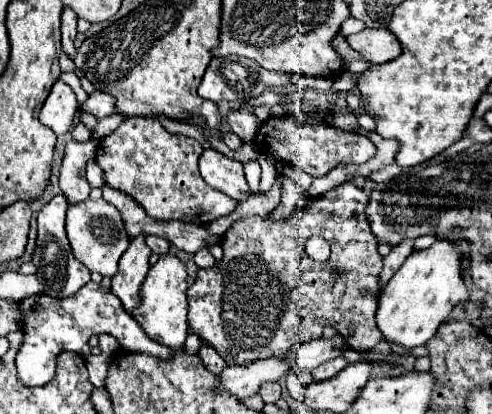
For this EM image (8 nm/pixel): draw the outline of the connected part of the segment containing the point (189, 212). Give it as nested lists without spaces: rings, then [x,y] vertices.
[[[128,118],[118,130],[114,130],[112,134],[100,140],[96,162],[104,170],[106,184],[138,200],[138,204],[142,204],[148,216],[156,220],[184,220],[184,222],[204,226],[220,216],[230,214],[236,208],[236,200],[230,200],[226,194],[216,192],[202,180],[200,170],[198,170],[198,158],[202,152],[204,148],[198,140],[166,132],[162,124],[154,118]]]

